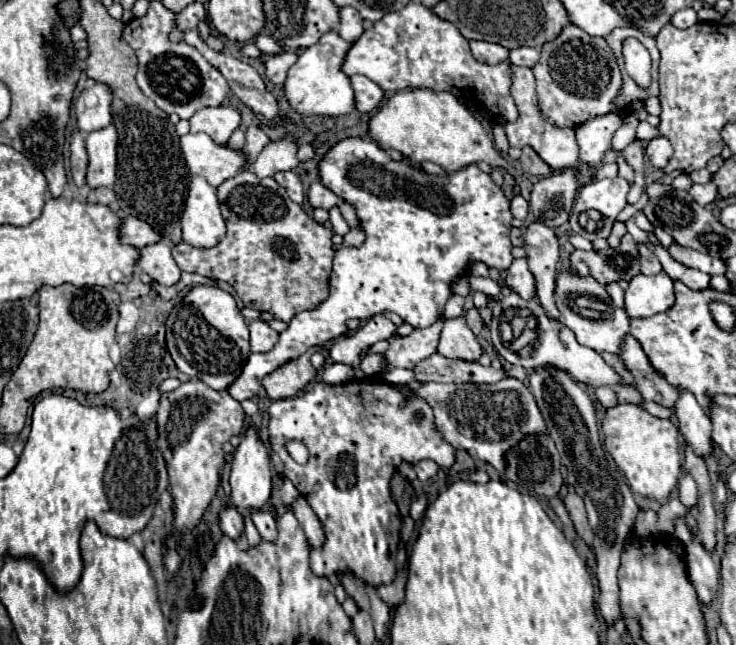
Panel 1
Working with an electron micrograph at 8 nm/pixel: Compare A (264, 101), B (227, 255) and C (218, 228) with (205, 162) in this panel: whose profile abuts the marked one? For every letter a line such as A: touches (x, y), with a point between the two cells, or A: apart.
A: apart
B: touches (232, 177)
C: touches (205, 178)

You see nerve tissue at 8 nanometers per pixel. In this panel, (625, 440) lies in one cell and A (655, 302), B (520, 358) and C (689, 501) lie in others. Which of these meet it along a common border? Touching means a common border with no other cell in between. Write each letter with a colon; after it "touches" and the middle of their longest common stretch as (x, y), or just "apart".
A: apart
B: touches (630, 403)
C: touches (677, 481)

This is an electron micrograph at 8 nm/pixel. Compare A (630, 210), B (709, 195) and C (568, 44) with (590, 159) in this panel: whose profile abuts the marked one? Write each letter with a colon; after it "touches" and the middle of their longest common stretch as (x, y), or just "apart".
A: apart
B: apart
C: touches (594, 117)

